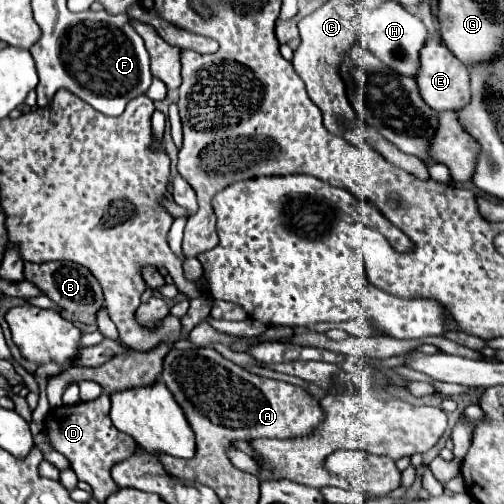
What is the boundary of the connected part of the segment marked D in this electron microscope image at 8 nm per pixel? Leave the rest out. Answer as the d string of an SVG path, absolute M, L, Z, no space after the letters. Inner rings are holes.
M102 393L92 403L78 403L72 407L60 407L56 411L50 411L44 425L46 425L46 433L54 449L70 461L70 467L74 469L78 479L86 481L92 487L92 495L98 501L106 501L112 493L120 489L112 481L110 470L116 463L136 451L136 443L132 443L132 437L118 431L114 423L110 421L110 397L108 395ZM92 463L98 463L98 467L92 467Z

